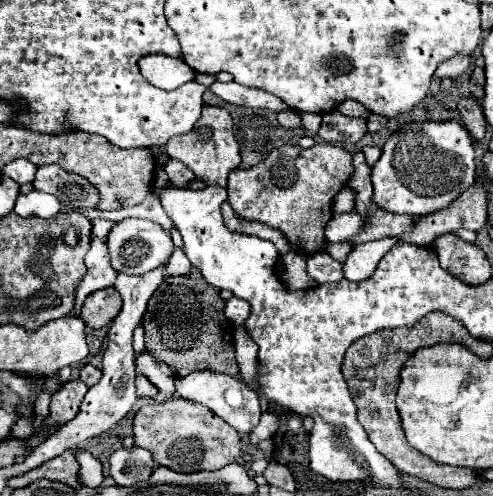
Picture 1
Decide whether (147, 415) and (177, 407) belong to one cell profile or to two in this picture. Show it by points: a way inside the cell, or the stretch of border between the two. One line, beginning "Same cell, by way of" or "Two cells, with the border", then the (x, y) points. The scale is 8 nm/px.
Same cell, by way of (162, 409)

